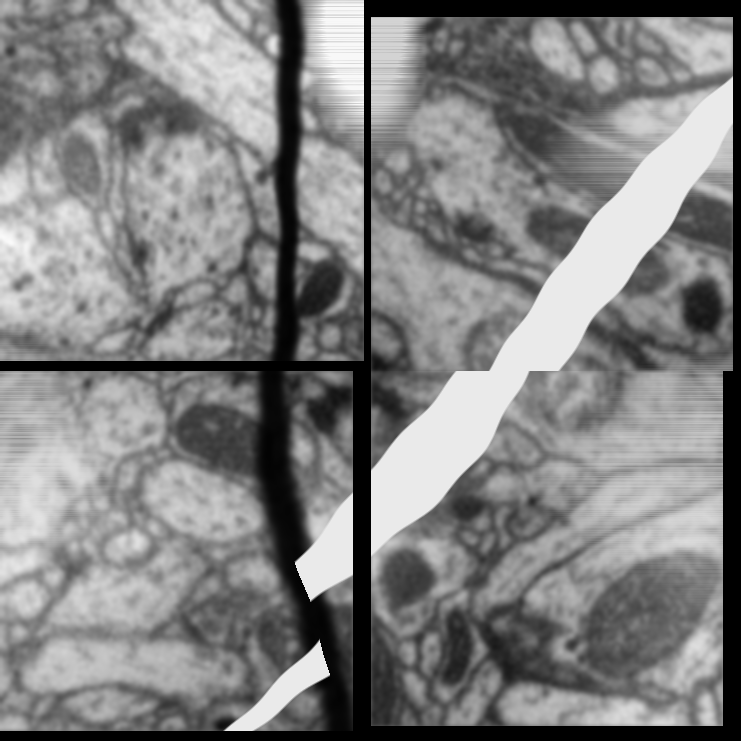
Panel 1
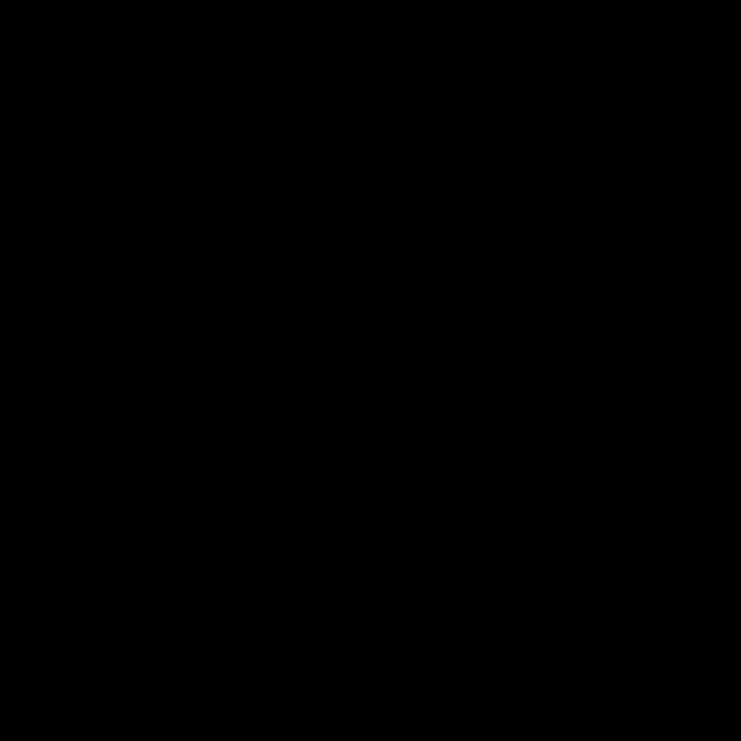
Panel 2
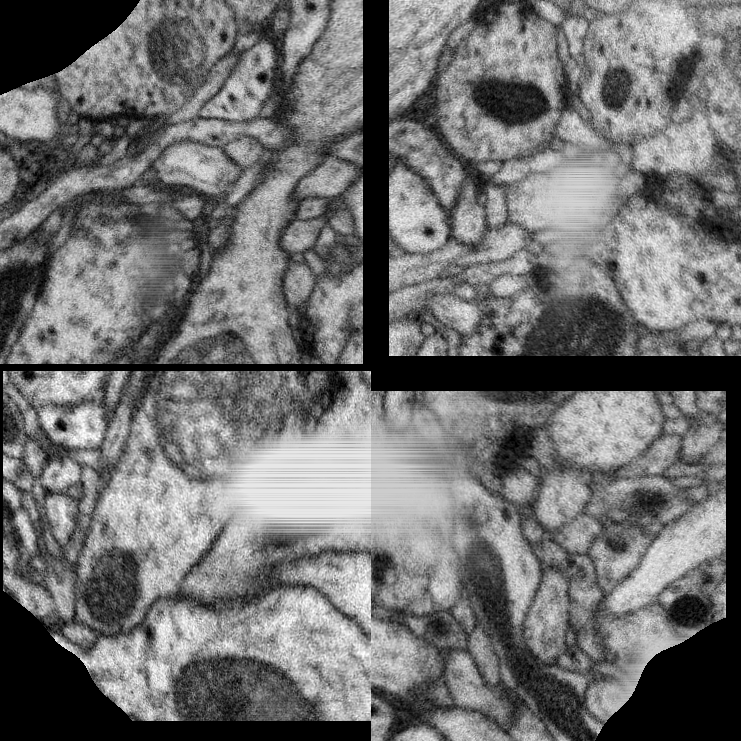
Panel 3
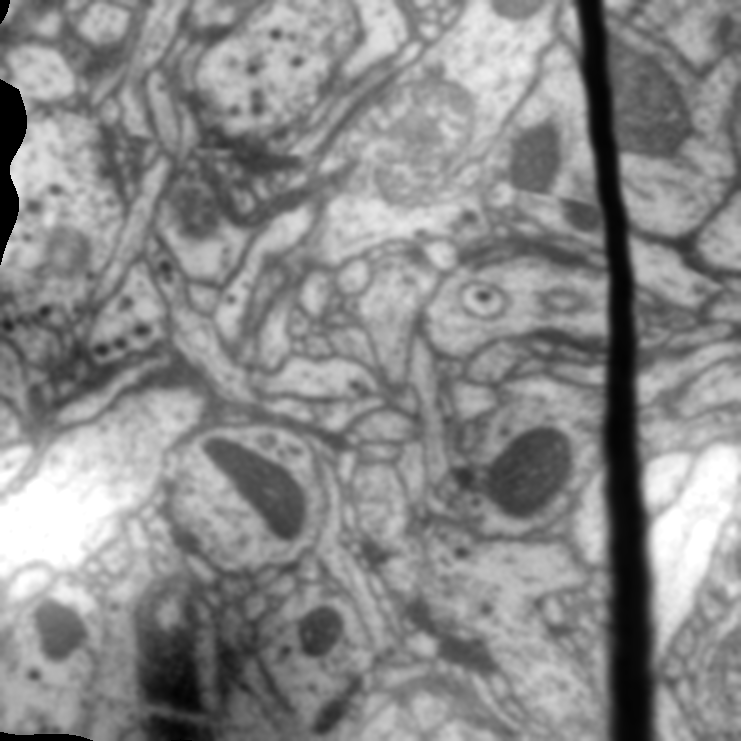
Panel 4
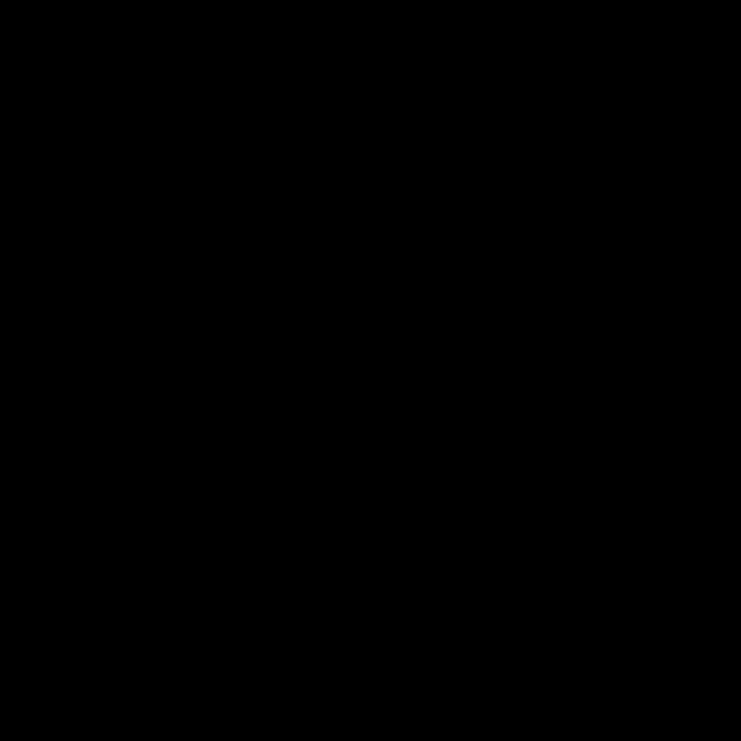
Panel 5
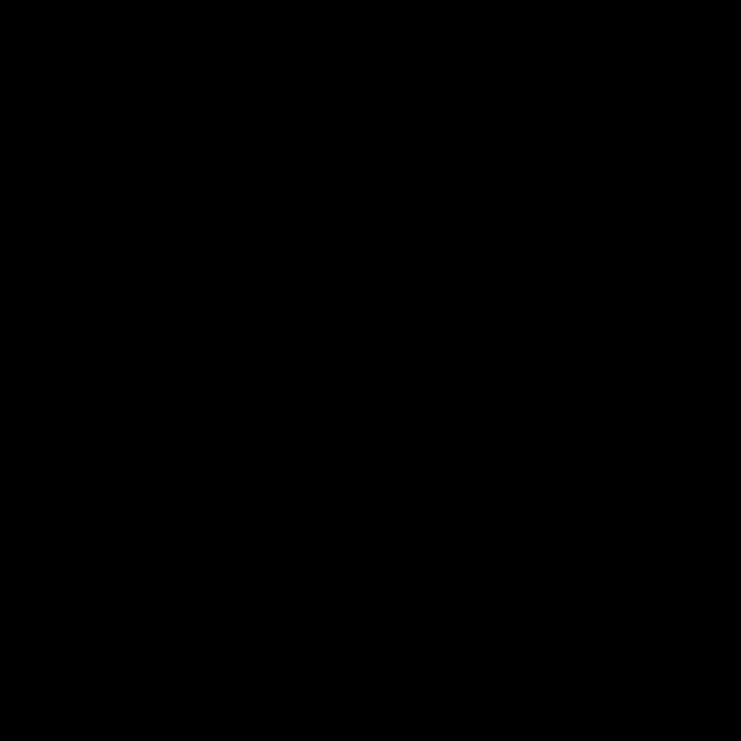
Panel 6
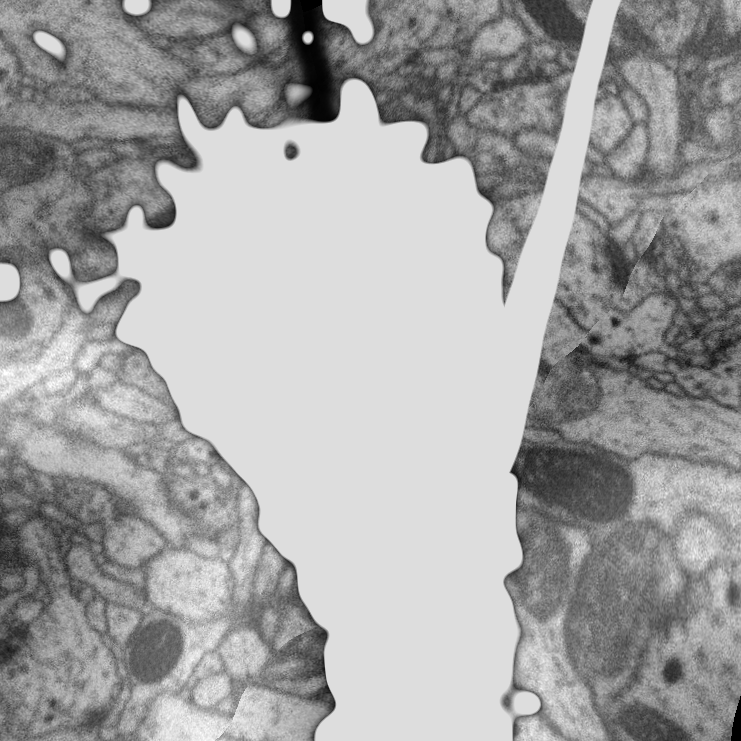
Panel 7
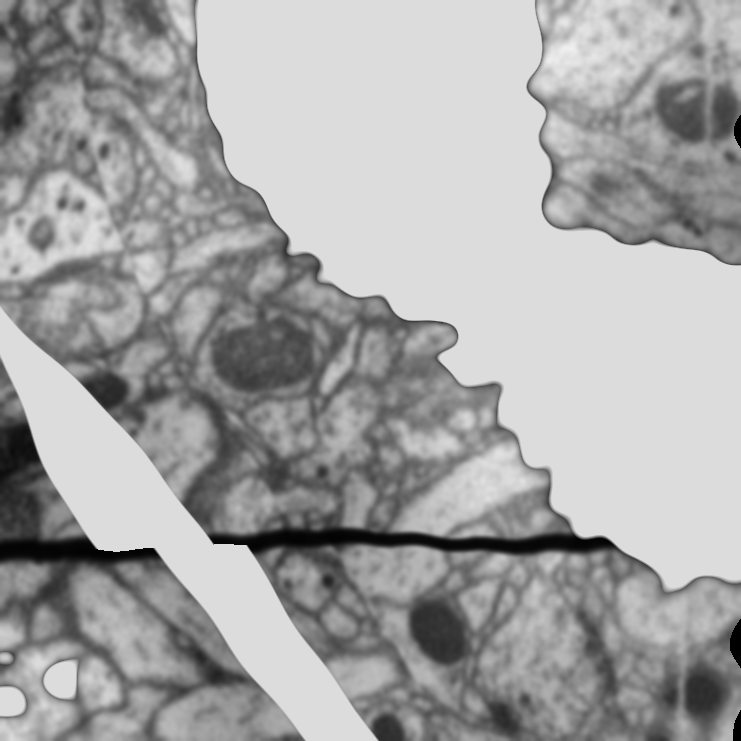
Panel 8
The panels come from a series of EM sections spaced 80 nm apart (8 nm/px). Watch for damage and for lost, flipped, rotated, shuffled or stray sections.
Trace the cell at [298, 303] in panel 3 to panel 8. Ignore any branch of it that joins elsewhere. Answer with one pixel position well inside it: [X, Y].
[270, 273]

